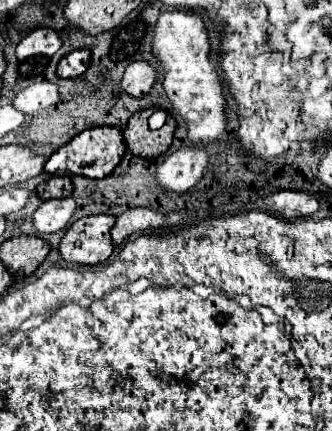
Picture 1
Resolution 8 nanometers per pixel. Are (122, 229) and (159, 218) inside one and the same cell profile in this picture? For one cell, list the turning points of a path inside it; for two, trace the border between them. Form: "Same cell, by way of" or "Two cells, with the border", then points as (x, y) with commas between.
Same cell, by way of (140, 221)

